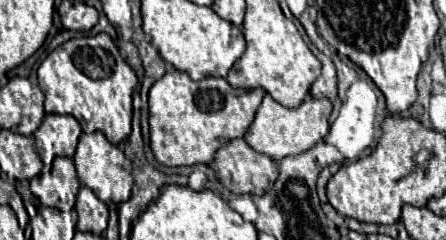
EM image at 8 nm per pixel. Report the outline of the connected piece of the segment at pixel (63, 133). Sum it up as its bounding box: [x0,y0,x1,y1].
[35,115,81,157]

